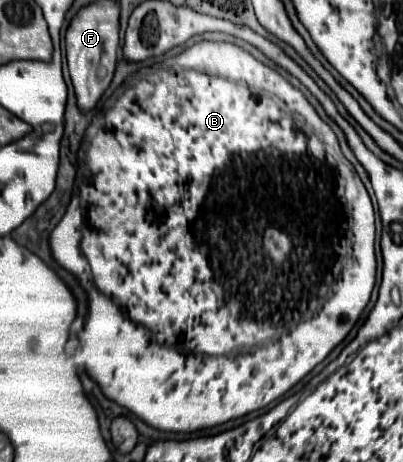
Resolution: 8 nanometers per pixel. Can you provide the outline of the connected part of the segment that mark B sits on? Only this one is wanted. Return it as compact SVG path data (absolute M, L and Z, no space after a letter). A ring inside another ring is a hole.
M197 41L197 43L193 43L191 47L183 49L179 55L170 56L170 58L167 56L160 63L156 62L153 63L153 65L151 64L150 66L143 67L137 74L138 76L135 77L135 80L134 75L130 77L131 80L127 82L127 87L125 85L124 90L119 93L119 97L113 101L113 105L111 105L109 109L103 107L99 113L93 115L91 127L87 129L89 144L84 143L81 147L82 150L80 148L77 153L79 158L79 165L77 168L77 172L79 172L79 184L83 180L83 183L79 185L79 199L81 199L82 205L79 205L77 199L73 199L73 201L69 203L65 215L63 215L61 221L55 225L55 229L49 233L49 249L51 249L53 259L55 259L65 271L69 271L69 273L79 281L79 285L87 291L87 295L89 295L89 307L87 307L87 319L85 319L85 323L83 323L83 333L81 336L77 335L78 341L75 341L75 353L79 352L79 354L83 353L84 355L85 364L83 367L85 367L85 373L99 385L99 389L103 391L103 395L105 395L109 401L113 401L113 403L121 405L123 409L127 409L129 413L137 415L143 423L147 423L147 425L151 425L151 427L155 427L155 429L159 429L159 431L169 431L169 433L195 433L195 431L203 431L203 429L209 429L209 427L217 427L217 425L221 425L221 423L227 423L227 421L231 421L231 419L239 419L239 417L243 417L243 415L247 415L247 413L253 413L253 411L259 411L259 409L267 407L271 401L279 399L285 391L289 391L295 383L299 383L307 373L311 373L311 371L313 371L313 369L315 369L315 367L317 367L317 365L347 337L347 335L349 335L349 331L353 329L353 325L355 325L357 319L361 317L363 309L367 307L369 297L371 297L375 285L375 223L373 223L373 221L375 221L375 212L365 186L354 167L340 151L335 133L333 133L331 127L315 113L313 105L305 99L305 95L303 95L297 87L293 87L293 85L291 85L277 70L261 63L261 61L257 61L251 53L247 53L247 51L241 49L239 45L229 43L229 41ZM324 151L326 152L327 164L329 164L335 172L337 185L335 185L335 179L333 179L333 177L329 175L329 171L327 171L327 165L325 165L325 159L323 159ZM349 223L353 225L353 233L355 233L355 241L351 241L351 243L353 243L351 257L347 257L347 243L345 243L345 229L347 229ZM345 257L347 257L347 261L345 261L347 269L341 269L341 277L339 277L339 281L335 281L335 271L337 271L335 267L341 267L339 263L343 263Z

